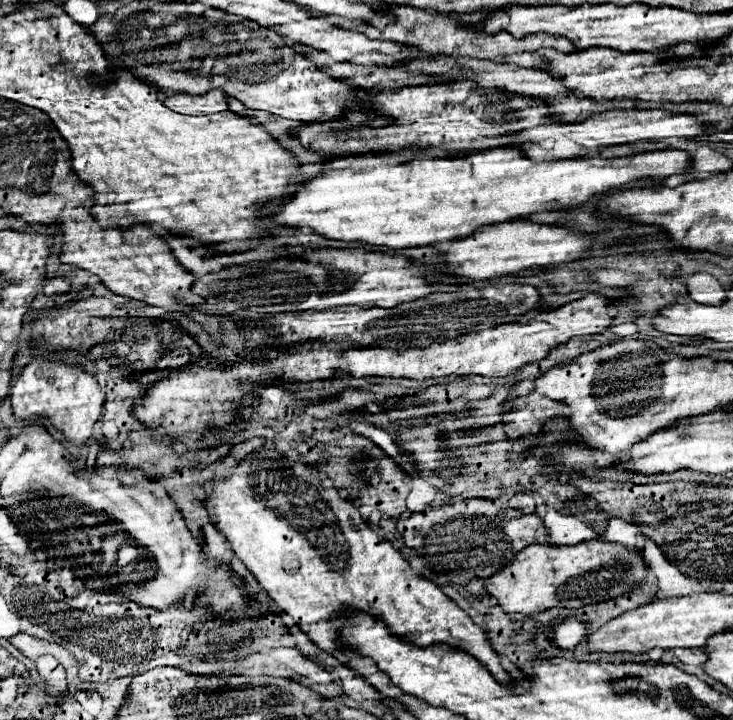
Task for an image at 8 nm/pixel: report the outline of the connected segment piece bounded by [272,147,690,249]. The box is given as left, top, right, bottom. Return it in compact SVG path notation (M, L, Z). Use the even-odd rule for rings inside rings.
M500 147L460 153L446 159L390 163L359 171L328 169L298 187L282 211L272 215L282 227L310 227L326 239L406 249L462 239L488 223L502 223L518 215L546 211L556 203L584 203L598 193L636 179L666 179L688 169L690 159L684 151L536 163L524 157L516 147Z

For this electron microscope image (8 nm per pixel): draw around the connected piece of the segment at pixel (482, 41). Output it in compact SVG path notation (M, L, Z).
M390 7L390 13L394 15L394 21L388 23L382 31L368 25L368 23L360 23L356 29L362 31L364 35L368 35L370 39L384 39L384 41L394 41L394 43L402 43L408 47L418 47L420 51L426 51L430 55L462 55L462 57L476 57L476 59L490 59L496 63L516 63L520 67L530 67L530 69L540 69L540 57L538 57L538 49L542 47L552 47L564 53L572 53L572 45L568 43L568 39L556 39L554 35L528 35L528 39L512 39L512 35L508 35L506 31L502 31L500 35L484 35L482 31L474 31L474 29L464 29L458 27L452 19L444 17L444 15L436 15L432 11L422 11L416 7Z

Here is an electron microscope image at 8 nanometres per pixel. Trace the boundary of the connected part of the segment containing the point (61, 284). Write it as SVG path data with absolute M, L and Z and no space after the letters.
M54 277L50 279L46 285L44 285L44 293L50 297L50 295L60 295L60 293L66 293L68 289L68 283L64 277Z

